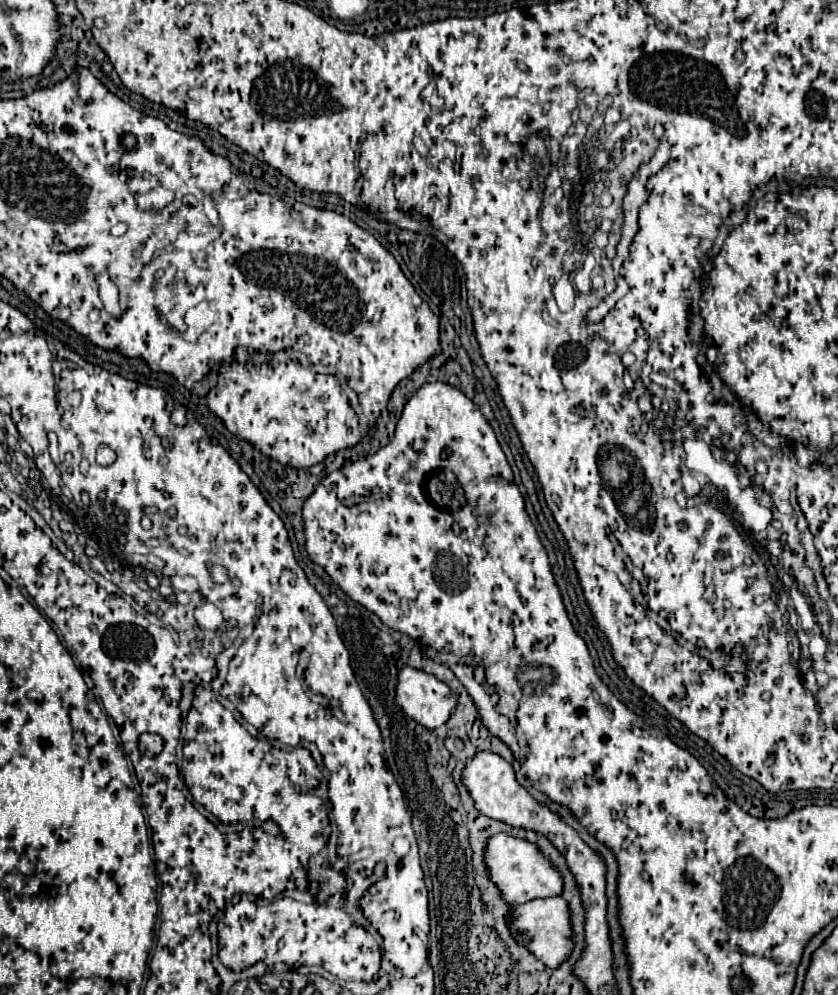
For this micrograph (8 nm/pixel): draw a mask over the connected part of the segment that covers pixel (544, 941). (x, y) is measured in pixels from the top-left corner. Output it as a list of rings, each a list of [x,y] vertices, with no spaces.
[[[551,896],[541,900],[531,900],[521,906],[513,906],[511,928],[517,934],[517,940],[525,944],[545,966],[559,968],[573,952],[573,926],[571,926],[571,910],[569,902],[563,896]]]

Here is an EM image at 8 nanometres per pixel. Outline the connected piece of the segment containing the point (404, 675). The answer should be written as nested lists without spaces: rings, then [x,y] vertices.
[[[403,666],[403,670],[399,672],[395,700],[407,716],[411,716],[415,722],[419,722],[421,726],[425,726],[429,730],[435,730],[451,718],[451,714],[459,702],[459,694],[455,690],[451,690],[445,682],[435,678],[433,674],[427,674],[423,670],[415,670],[411,666]]]

